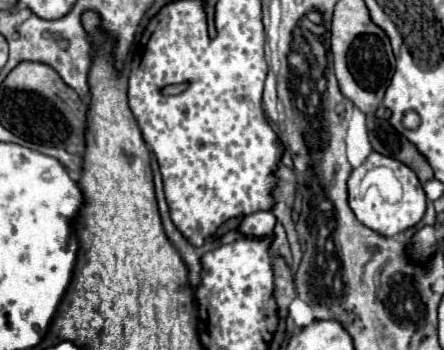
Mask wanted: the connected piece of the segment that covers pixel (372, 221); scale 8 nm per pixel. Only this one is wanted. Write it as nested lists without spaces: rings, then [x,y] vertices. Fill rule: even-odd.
[[[373,151],[373,153],[369,155],[367,163],[363,163],[359,169],[353,169],[353,173],[351,173],[351,177],[349,177],[349,205],[351,205],[351,209],[353,209],[353,213],[355,213],[355,217],[357,217],[365,227],[373,229],[375,233],[379,233],[379,235],[383,235],[383,237],[393,237],[393,235],[397,235],[397,233],[403,233],[403,231],[409,229],[409,227],[415,227],[415,225],[423,219],[425,207],[427,207],[427,199],[425,199],[423,185],[419,183],[417,175],[415,175],[407,165],[403,165],[403,163],[397,161],[397,159],[391,159],[391,157],[385,157],[385,155]],[[381,165],[393,169],[395,175],[399,177],[399,181],[403,183],[403,197],[401,197],[401,201],[397,201],[395,205],[381,205],[381,203],[375,205],[375,201],[369,201],[369,199],[367,199],[365,195],[361,195],[361,191],[359,191],[359,185],[361,185],[361,179],[365,177],[365,173],[367,173],[369,169],[381,167]]]

